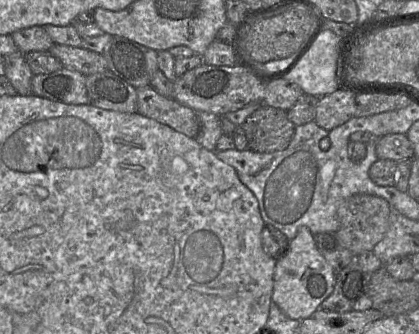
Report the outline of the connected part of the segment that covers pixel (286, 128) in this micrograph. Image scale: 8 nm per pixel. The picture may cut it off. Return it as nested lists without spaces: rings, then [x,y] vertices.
[[[264,103],[247,116],[241,126],[247,141],[247,149],[259,153],[284,150],[292,140],[295,131],[295,125],[289,120],[287,111]]]

